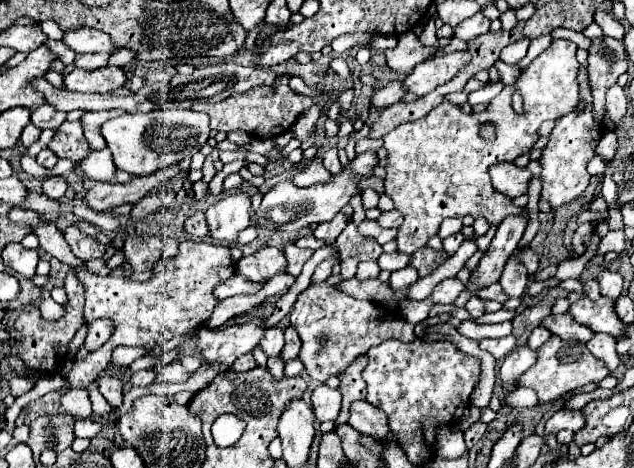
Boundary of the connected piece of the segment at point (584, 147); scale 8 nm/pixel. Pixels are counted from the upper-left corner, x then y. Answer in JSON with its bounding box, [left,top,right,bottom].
[538,66,606,208]

